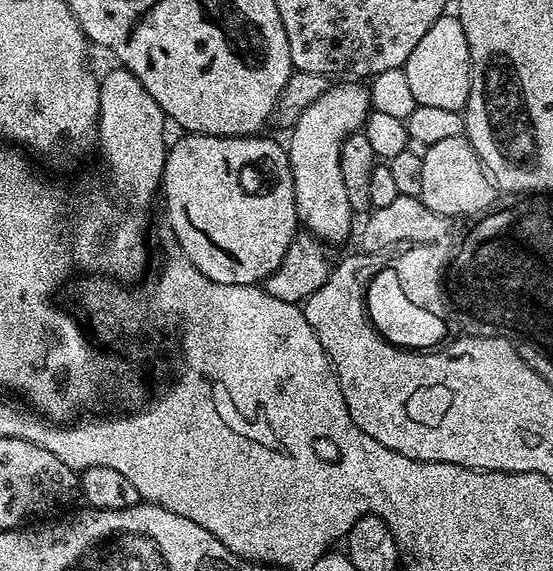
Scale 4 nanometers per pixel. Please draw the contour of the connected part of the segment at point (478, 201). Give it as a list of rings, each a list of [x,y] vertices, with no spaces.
[[[467,136],[443,139],[426,148],[422,157],[422,190],[419,197],[423,204],[430,206],[430,210],[449,218],[476,218],[495,205],[492,203],[496,195],[498,189],[492,177],[485,172],[484,164]]]

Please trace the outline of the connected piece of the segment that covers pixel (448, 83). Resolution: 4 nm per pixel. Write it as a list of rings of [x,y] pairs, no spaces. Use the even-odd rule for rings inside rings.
[[[454,14],[440,16],[438,22],[426,32],[417,46],[414,46],[403,70],[417,105],[463,111],[469,100],[472,81],[469,43],[466,42],[466,34],[459,17]]]

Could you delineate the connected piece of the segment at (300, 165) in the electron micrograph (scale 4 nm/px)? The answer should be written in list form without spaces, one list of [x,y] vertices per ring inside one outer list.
[[[333,83],[316,101],[311,102],[305,112],[290,129],[292,141],[287,141],[286,151],[294,178],[294,202],[296,219],[317,240],[325,245],[340,244],[352,232],[354,213],[350,198],[346,198],[346,182],[342,182],[340,147],[353,132],[365,126],[364,119],[372,108],[372,97],[363,83]]]

